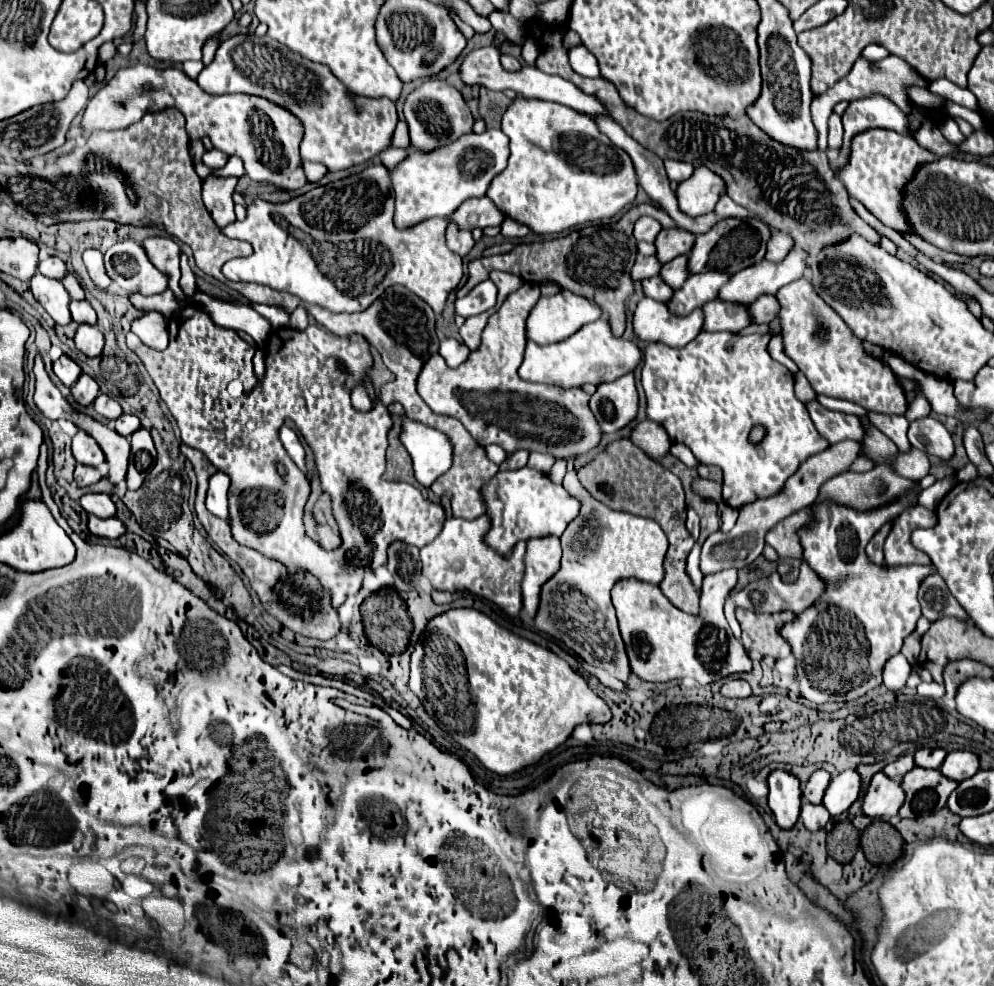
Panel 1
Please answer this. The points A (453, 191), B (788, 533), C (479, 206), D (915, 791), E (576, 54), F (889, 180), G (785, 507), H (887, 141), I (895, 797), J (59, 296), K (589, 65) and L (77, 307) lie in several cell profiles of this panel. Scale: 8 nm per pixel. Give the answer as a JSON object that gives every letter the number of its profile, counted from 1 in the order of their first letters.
{"A":1,"B":2,"C":3,"D":4,"E":5,"F":6,"G":7,"H":6,"I":8,"J":9,"K":5,"L":10}

